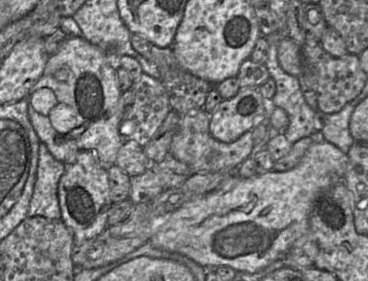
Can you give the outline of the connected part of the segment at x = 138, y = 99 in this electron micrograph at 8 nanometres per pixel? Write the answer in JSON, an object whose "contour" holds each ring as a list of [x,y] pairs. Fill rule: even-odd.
{"contour":[[[144,72],[139,79],[134,80],[132,90],[134,102],[123,119],[132,122],[133,132],[126,135],[123,141],[134,141],[143,147],[155,135],[172,109],[162,82]]]}

